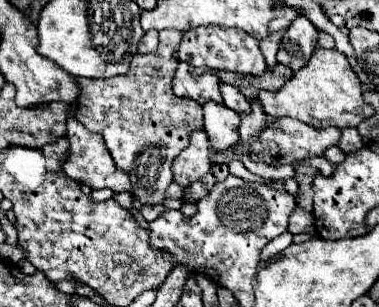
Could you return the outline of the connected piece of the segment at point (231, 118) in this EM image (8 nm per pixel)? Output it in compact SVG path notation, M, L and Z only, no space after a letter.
M204 104L204 132L208 134L214 152L228 152L240 142L238 124L240 116L236 112L230 112L230 108L224 104Z

